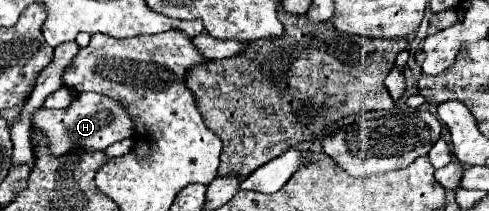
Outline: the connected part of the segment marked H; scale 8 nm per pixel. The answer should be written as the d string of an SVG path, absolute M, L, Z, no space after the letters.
M85 92L79 94L69 108L63 110L45 110L39 108L33 114L33 126L39 130L45 130L51 152L55 156L61 156L69 152L71 148L87 148L87 150L105 150L113 142L131 138L135 134L135 122L133 116L127 112L123 102L113 100L105 94L93 94Z

